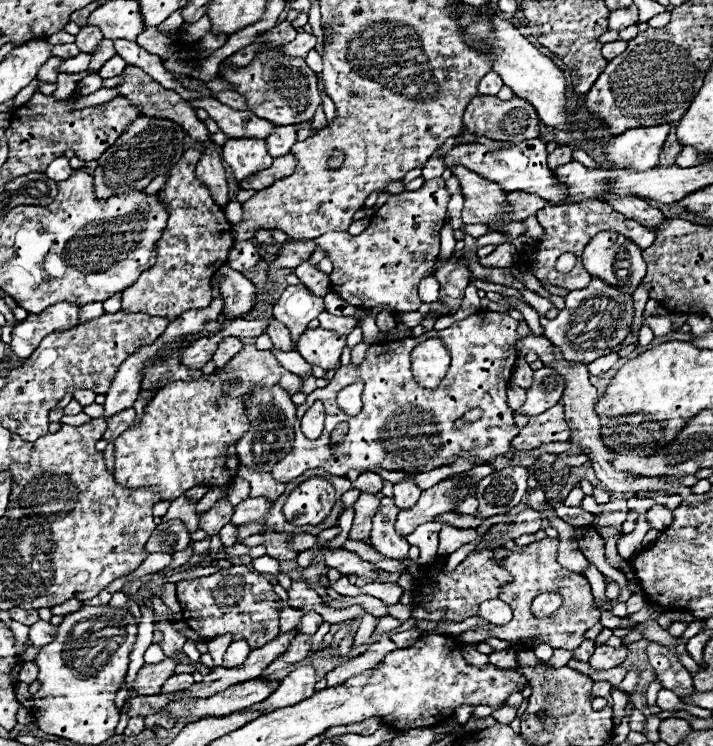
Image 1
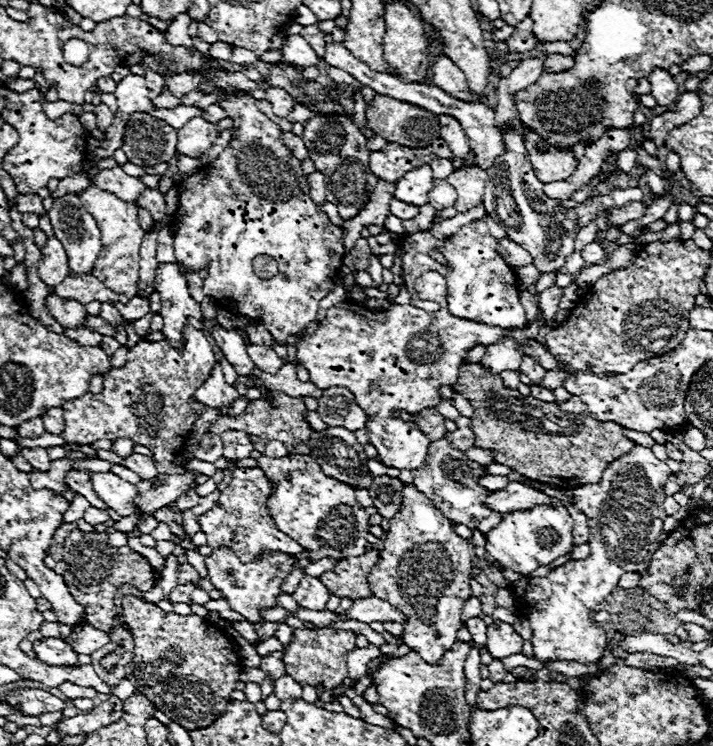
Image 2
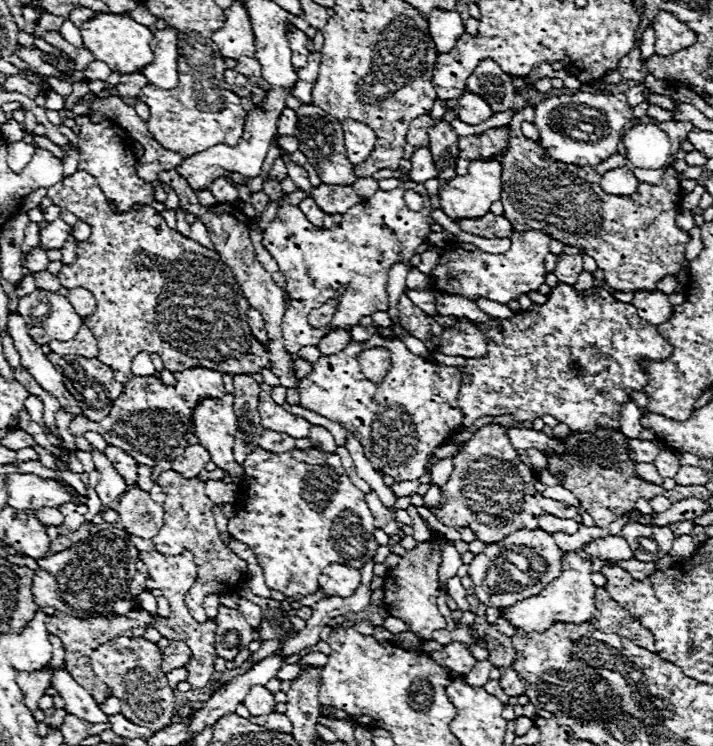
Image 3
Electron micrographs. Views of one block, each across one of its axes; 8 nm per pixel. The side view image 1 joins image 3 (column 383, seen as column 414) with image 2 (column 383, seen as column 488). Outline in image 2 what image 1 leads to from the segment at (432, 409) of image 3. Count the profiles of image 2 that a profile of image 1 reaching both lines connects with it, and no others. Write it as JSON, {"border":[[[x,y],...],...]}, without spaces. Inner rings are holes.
{"border":[[[428,270],[420,274],[414,282],[414,290],[418,292],[420,298],[436,300],[440,304],[438,312],[426,312],[414,306],[398,306],[392,304],[384,312],[370,312],[356,302],[338,302],[334,308],[326,312],[326,318],[320,322],[316,332],[312,336],[304,336],[298,342],[298,364],[302,364],[310,372],[310,382],[316,384],[318,388],[332,388],[332,386],[344,386],[356,396],[356,404],[364,408],[364,414],[368,416],[366,430],[370,432],[370,444],[376,446],[378,456],[382,458],[382,464],[392,466],[392,468],[406,468],[414,470],[426,460],[428,444],[430,440],[412,424],[404,422],[394,416],[396,410],[404,412],[416,412],[422,408],[436,408],[438,402],[442,400],[438,394],[440,386],[456,384],[458,380],[458,366],[462,364],[464,354],[478,346],[492,346],[498,340],[504,338],[504,328],[488,326],[488,324],[476,324],[472,320],[456,318],[448,312],[446,308],[446,280],[442,274]]]}

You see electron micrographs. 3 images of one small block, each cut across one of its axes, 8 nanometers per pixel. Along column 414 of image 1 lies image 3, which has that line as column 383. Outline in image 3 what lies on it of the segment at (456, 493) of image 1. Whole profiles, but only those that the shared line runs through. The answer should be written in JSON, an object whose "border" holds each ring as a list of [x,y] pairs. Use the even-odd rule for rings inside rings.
{"border":[[[370,490],[370,492],[366,494],[366,500],[368,500],[368,508],[370,508],[372,514],[374,514],[376,528],[382,528],[388,536],[392,536],[392,534],[404,536],[404,532],[398,530],[398,524],[394,522],[394,512],[392,512],[390,508],[384,508],[382,500],[376,496],[374,490]]]}

